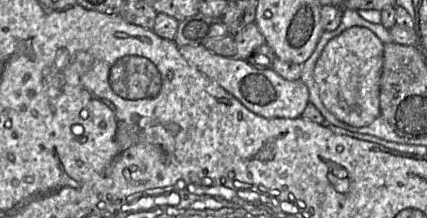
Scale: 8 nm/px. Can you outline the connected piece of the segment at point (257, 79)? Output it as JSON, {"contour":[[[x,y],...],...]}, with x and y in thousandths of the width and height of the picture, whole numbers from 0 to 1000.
{"contour":[[[433,206],[419,216],[419,234],[443,289],[506,372],[600,528],[621,541],[705,537],[724,472],[721,404],[703,362],[670,367],[637,312],[609,317],[588,298],[576,271],[555,257],[525,261],[489,234],[475,206]]]}

